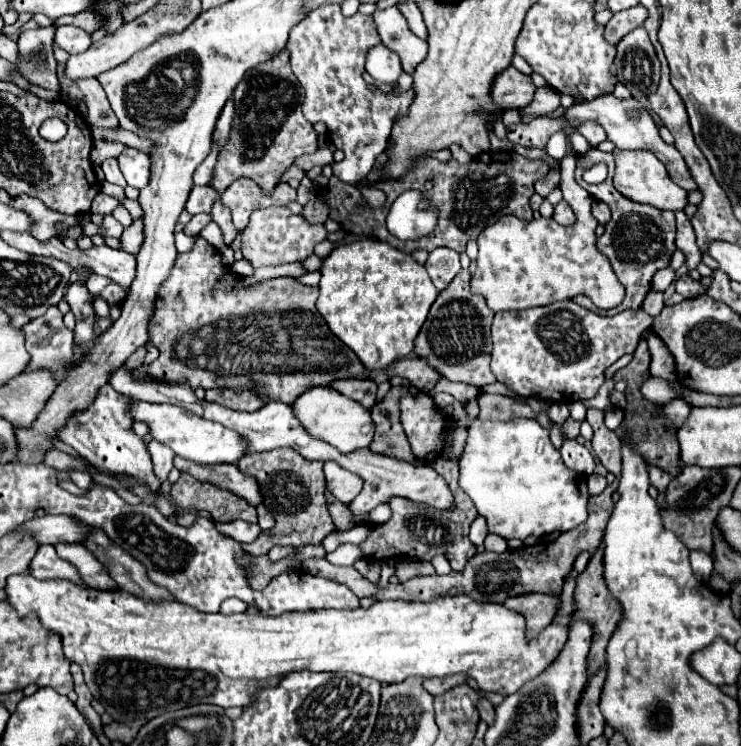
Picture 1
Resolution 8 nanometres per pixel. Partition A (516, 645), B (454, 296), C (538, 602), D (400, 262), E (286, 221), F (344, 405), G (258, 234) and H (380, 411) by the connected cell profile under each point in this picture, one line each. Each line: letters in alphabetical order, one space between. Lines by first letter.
A
B
C
D
E G
F
H

